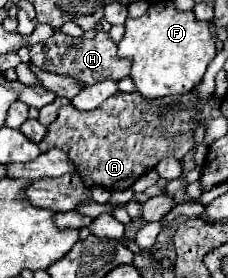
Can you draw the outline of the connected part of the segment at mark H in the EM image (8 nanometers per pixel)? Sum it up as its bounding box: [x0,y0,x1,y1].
[30,31,132,87]

